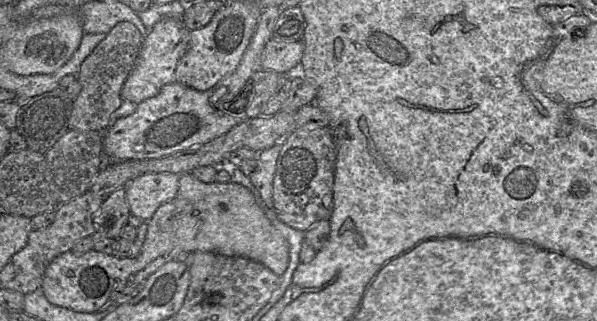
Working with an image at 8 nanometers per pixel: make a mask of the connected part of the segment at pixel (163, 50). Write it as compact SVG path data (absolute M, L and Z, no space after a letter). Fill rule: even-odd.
M163 18L157 22L144 37L136 64L123 85L122 100L127 99L139 104L156 96L163 86L175 82L176 68L188 48L189 41L190 31L183 18Z

